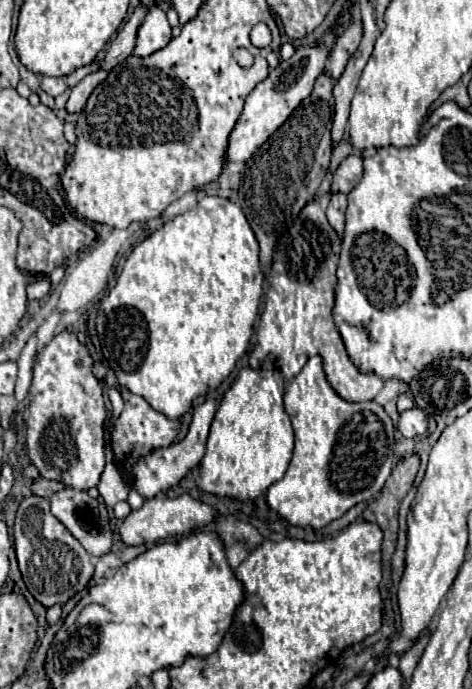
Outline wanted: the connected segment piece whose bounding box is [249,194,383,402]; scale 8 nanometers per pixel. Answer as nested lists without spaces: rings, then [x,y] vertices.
[[[327,194],[323,196],[313,196],[303,206],[303,212],[299,212],[297,222],[289,230],[289,242],[281,244],[281,238],[275,246],[273,252],[273,262],[271,270],[267,274],[267,294],[265,294],[265,308],[259,318],[257,326],[257,344],[249,354],[249,364],[255,366],[277,366],[285,378],[293,378],[299,374],[299,370],[305,366],[307,358],[321,354],[323,356],[323,368],[329,378],[329,384],[335,388],[335,392],[349,400],[349,402],[363,402],[363,400],[373,400],[377,392],[383,388],[383,378],[375,376],[373,372],[365,374],[361,372],[349,358],[343,338],[339,330],[333,324],[333,306],[335,306],[335,284],[337,284],[337,264],[339,264],[339,250],[341,250],[341,238],[339,234],[331,228],[331,224],[325,218],[325,208],[327,208]]]

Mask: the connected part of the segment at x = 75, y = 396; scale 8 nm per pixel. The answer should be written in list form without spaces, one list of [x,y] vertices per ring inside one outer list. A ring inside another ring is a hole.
[[[61,332],[41,350],[29,388],[27,456],[41,476],[77,490],[97,486],[105,468],[103,422],[107,420],[107,402],[91,366],[93,358],[79,344],[77,336],[73,332]],[[79,352],[83,352],[81,358]]]

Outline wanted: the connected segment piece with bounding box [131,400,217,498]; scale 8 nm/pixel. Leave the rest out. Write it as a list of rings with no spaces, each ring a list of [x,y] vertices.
[[[207,400],[205,404],[197,406],[195,414],[193,414],[193,422],[189,426],[189,432],[181,442],[175,442],[175,444],[171,444],[167,448],[159,448],[159,450],[143,456],[133,468],[133,484],[131,484],[131,488],[135,488],[143,498],[153,498],[159,492],[167,492],[169,488],[177,486],[203,458],[205,442],[207,442],[207,434],[209,434],[209,426],[213,422],[215,410],[217,410],[215,400]]]

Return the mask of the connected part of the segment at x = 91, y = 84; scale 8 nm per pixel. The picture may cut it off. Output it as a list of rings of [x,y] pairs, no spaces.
[[[95,70],[95,72],[91,72],[89,76],[85,76],[75,88],[71,88],[71,96],[69,96],[67,104],[65,104],[65,110],[67,110],[69,114],[79,114],[79,112],[85,108],[87,98],[91,96],[93,88],[95,88],[99,82],[103,82],[105,76],[107,76],[107,72],[103,72],[103,70]]]

